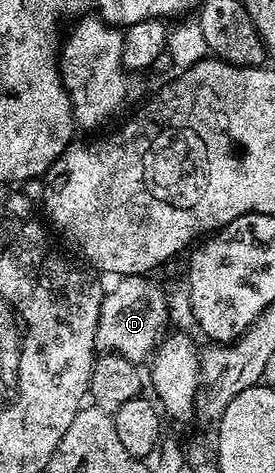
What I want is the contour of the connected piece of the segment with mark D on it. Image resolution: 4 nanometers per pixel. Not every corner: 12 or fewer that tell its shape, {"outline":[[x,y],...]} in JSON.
{"outline":[[147,275],[105,293],[96,350],[146,362],[168,332],[167,297]]}

